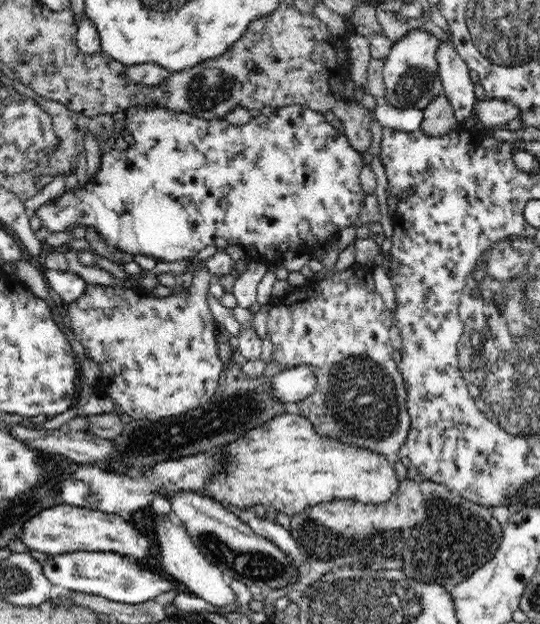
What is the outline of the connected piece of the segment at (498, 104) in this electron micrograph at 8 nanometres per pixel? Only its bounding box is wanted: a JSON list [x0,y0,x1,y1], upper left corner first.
[461,98,520,128]

